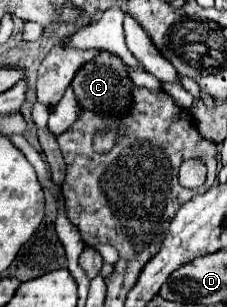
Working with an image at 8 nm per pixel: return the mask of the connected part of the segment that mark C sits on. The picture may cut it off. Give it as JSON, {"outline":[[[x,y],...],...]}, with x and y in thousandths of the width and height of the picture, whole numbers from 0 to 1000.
{"outline":[[[423,163],[423,182],[335,235],[326,261],[308,267],[308,287],[326,293],[326,313],[361,358],[396,358],[396,365],[449,371],[449,378],[564,371],[573,345],[590,332],[581,326],[590,274],[564,241],[564,208],[529,182],[485,176],[476,163]]]}

